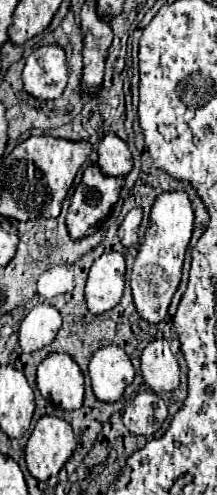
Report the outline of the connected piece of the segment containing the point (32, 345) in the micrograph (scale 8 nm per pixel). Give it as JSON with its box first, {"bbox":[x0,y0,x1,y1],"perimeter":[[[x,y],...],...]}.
{"bbox":[18,305,62,353],"perimeter":[[[36,305],[20,323],[18,343],[22,351],[32,353],[52,343],[60,325],[62,325],[62,317],[52,305]]]}

